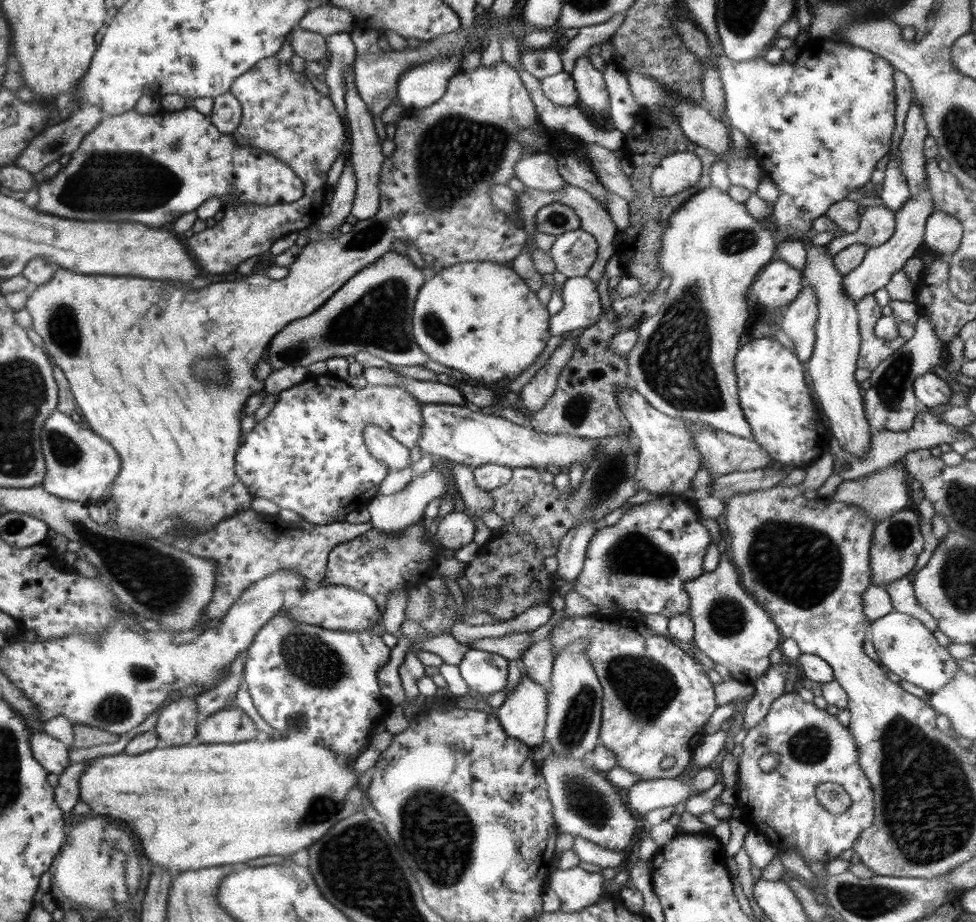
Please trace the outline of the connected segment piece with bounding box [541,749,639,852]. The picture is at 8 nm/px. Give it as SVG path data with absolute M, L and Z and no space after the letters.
M548 749L541 766L547 784L547 793L553 806L553 817L559 833L581 836L594 844L613 851L624 851L634 836L639 820L625 803L622 790L618 790L603 773L586 767L583 759L556 756Z

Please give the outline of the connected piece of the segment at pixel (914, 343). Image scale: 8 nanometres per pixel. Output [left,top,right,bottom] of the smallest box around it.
[864,314,951,432]

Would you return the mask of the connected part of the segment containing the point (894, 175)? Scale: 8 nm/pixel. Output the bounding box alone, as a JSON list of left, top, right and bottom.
[879,148,911,214]

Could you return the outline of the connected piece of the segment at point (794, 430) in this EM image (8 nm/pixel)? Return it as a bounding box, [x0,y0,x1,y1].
[735,337,830,468]

